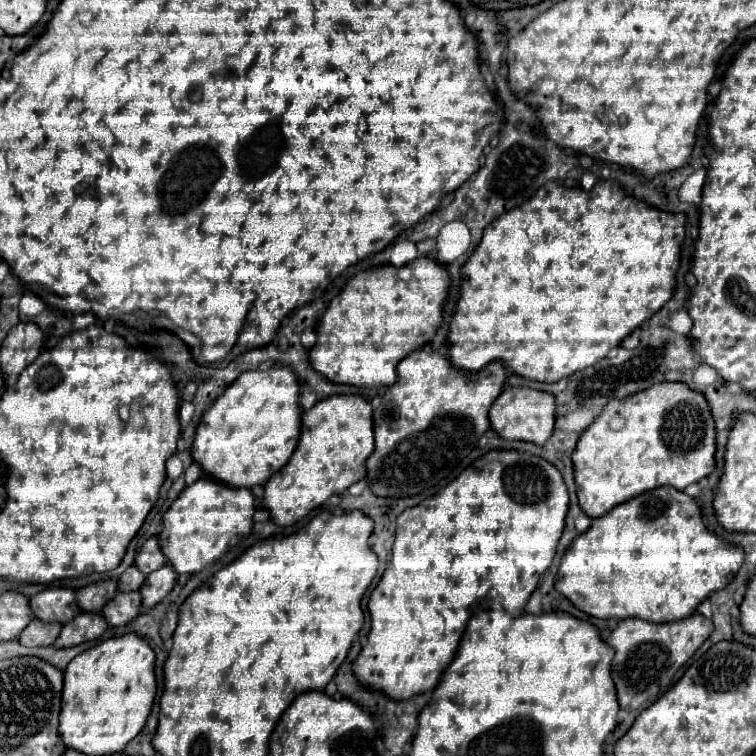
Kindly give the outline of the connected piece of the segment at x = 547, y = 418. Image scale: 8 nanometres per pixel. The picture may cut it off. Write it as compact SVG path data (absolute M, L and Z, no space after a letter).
M505 388L489 408L489 422L503 440L521 440L543 446L555 430L555 400L551 394L531 388Z

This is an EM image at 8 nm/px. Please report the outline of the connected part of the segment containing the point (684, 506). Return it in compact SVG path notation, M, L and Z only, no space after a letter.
M661 486L635 496L625 504L617 504L617 508L609 510L605 516L595 518L591 528L577 536L569 546L567 556L563 556L555 576L555 590L593 618L675 622L691 616L705 598L725 588L741 568L743 558L745 552L741 548L729 546L705 528L695 500L675 488Z

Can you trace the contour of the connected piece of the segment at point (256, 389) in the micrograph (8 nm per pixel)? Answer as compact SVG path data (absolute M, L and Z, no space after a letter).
M269 368L267 372L243 372L203 414L197 434L191 446L193 460L201 466L205 476L213 476L213 480L221 480L231 488L253 488L257 484L265 484L273 472L283 468L297 448L297 438L301 432L301 408L297 404L299 398L299 382L293 370Z

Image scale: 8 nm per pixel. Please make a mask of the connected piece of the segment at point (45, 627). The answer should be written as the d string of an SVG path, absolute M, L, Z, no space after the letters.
M31 620L31 624L21 632L19 644L25 646L51 646L59 636L61 624L43 624L39 620Z

